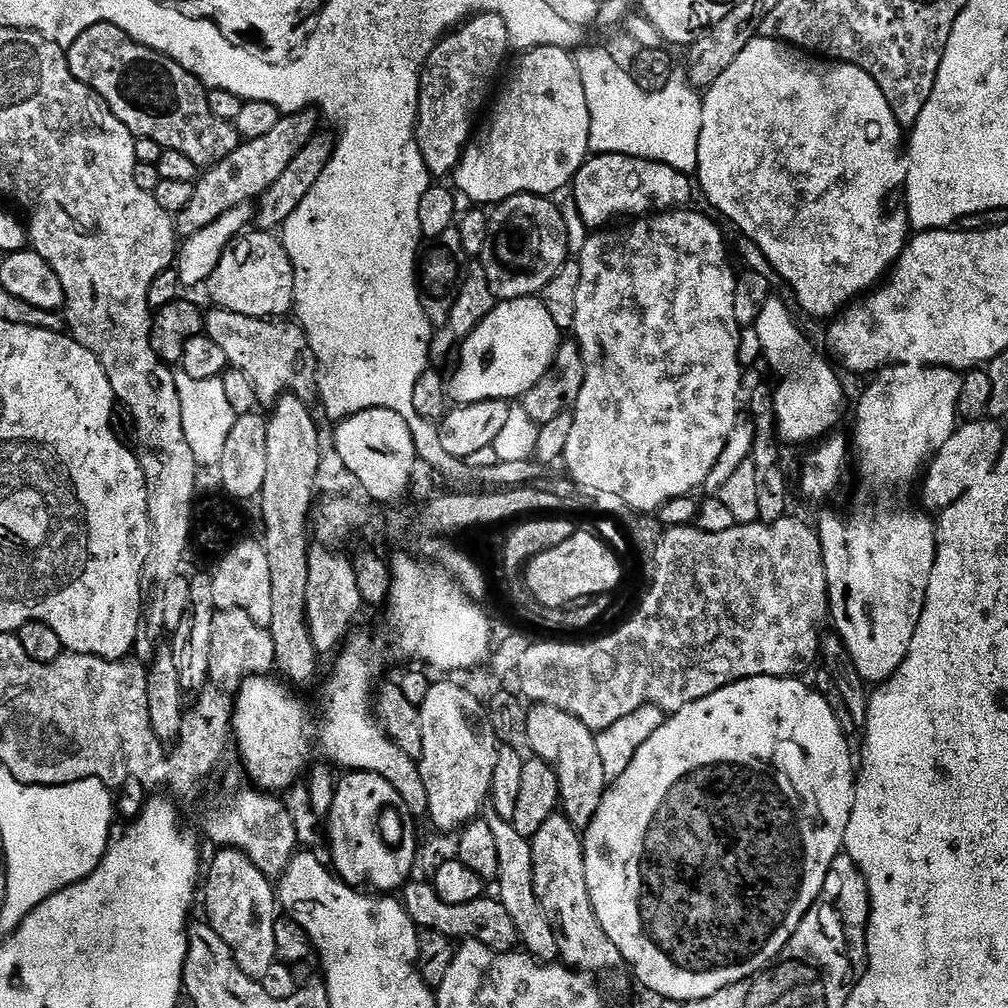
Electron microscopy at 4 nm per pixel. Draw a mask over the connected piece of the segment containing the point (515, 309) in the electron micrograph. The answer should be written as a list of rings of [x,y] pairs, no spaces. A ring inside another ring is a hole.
[[[535,296],[517,300],[501,300],[496,309],[487,316],[469,336],[463,337],[460,361],[456,373],[450,376],[450,396],[457,405],[473,404],[483,400],[515,401],[523,398],[529,390],[550,370],[554,354],[562,343],[562,330],[554,326],[554,318],[546,311],[543,299]]]

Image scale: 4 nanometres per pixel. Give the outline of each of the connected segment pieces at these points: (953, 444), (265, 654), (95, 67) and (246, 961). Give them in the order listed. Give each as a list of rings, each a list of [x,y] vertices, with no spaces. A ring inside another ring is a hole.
[[[985,418],[978,422],[964,422],[957,427],[955,434],[949,438],[946,446],[942,446],[942,450],[932,457],[923,473],[924,489],[921,490],[920,496],[924,499],[925,509],[949,508],[951,504],[958,502],[958,498],[962,498],[962,494],[966,494],[966,490],[970,490],[970,486],[978,486],[978,482],[982,482],[982,478],[986,478],[990,470],[994,470],[1006,446],[1004,432],[996,424],[999,423],[995,419]]]
[[[219,609],[211,626],[210,683],[226,693],[236,694],[250,677],[263,676],[275,668],[274,638],[267,627],[254,622],[244,610]]]
[[[95,24],[90,26],[67,48],[68,65],[74,74],[87,88],[100,95],[110,106],[110,110],[122,121],[132,135],[144,137],[158,142],[165,150],[178,150],[178,154],[186,154],[190,162],[194,162],[202,170],[207,170],[222,162],[241,144],[240,135],[235,124],[222,122],[222,118],[214,118],[208,101],[209,89],[200,83],[194,74],[182,70],[178,62],[168,56],[140,44],[130,38],[118,26],[113,24]]]
[[[221,847],[220,852],[212,860],[212,865],[207,865],[206,875],[202,880],[202,904],[208,907],[206,922],[216,931],[218,938],[230,946],[232,957],[238,962],[239,968],[247,976],[257,978],[266,974],[274,963],[277,963],[276,951],[274,950],[274,922],[278,919],[278,892],[273,881],[254,866],[237,848]]]

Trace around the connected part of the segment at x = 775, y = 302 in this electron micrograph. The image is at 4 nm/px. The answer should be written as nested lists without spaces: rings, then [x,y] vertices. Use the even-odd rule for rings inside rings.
[[[770,296],[765,304],[762,306],[762,311],[758,314],[758,318],[755,320],[754,324],[752,325],[758,337],[760,339],[761,350],[763,359],[765,363],[768,362],[771,368],[780,375],[780,386],[779,384],[775,387],[773,391],[773,415],[776,417],[777,422],[777,437],[781,443],[788,443],[788,444],[800,444],[802,442],[811,442],[817,441],[826,435],[829,435],[836,427],[845,410],[846,410],[846,394],[844,392],[844,388],[837,376],[837,374],[826,364],[825,360],[818,354],[817,350],[814,348],[813,344],[806,340],[805,336],[800,332],[799,328],[796,326],[795,322],[792,320],[790,316],[790,312],[787,306],[776,296]]]

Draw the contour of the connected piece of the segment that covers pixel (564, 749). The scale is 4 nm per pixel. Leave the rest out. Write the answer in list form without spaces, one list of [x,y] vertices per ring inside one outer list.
[[[544,704],[533,705],[527,714],[527,734],[533,755],[554,768],[559,782],[562,815],[577,830],[587,828],[602,802],[609,783],[598,758],[596,736],[578,718]]]

